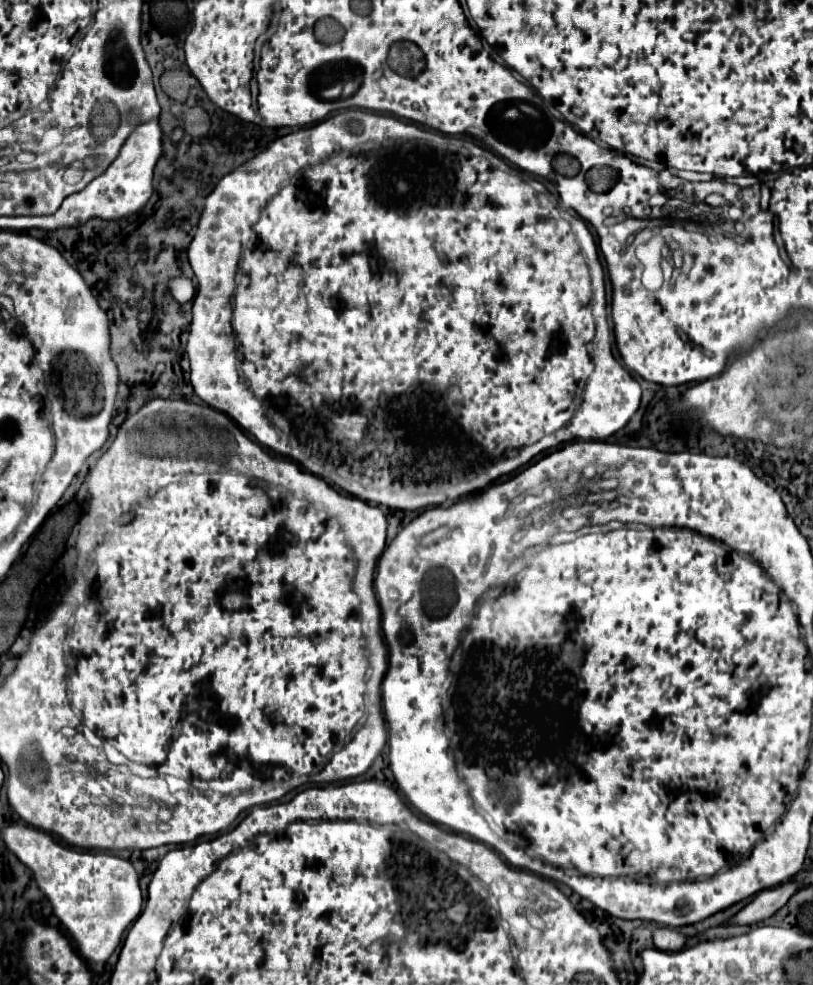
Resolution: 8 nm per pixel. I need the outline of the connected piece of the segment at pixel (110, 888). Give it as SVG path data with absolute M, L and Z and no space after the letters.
M14 822L4 830L7 848L10 850L12 846L12 852L33 871L33 879L51 901L55 917L73 937L79 955L91 963L105 963L117 949L127 925L143 909L139 877L133 865L109 853L71 849L22 822Z

